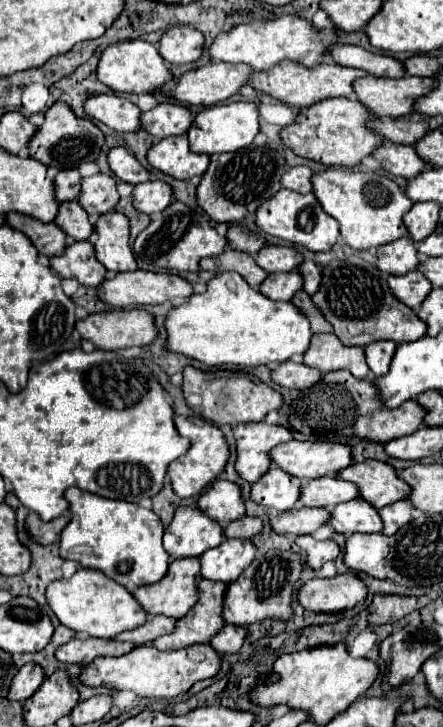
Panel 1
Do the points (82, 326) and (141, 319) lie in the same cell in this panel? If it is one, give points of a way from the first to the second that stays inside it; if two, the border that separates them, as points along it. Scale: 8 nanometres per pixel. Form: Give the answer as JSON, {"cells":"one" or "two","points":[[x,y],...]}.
{"cells":"one","points":[[101,335]]}

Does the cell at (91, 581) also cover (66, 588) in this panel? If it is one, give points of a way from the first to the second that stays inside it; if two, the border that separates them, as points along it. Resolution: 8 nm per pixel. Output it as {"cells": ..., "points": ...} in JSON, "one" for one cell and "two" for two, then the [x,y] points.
{"cells":"one","points":[[77,582]]}

